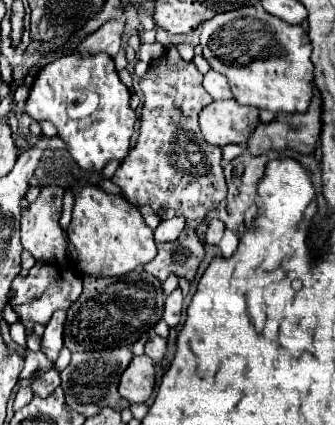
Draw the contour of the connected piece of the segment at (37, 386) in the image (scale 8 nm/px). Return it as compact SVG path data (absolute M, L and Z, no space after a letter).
M50 369L50 371L42 373L38 379L34 379L34 383L30 387L36 395L50 395L58 385L60 385L60 373L56 369Z

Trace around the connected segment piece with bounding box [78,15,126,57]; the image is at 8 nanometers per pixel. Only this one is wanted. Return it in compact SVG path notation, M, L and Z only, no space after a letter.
M122 15L120 19L112 19L112 21L104 23L98 31L90 33L82 41L78 51L86 51L86 53L106 51L110 57L114 57L120 49L120 37L124 33L124 27L126 27L126 15Z

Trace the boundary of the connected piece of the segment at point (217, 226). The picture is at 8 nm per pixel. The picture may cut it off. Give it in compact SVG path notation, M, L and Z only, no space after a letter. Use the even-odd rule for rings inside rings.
M212 219L208 223L208 231L206 231L204 241L208 245L218 245L220 239L222 239L222 235L224 235L224 231L226 231L226 225L222 225L222 221L218 221L218 219Z

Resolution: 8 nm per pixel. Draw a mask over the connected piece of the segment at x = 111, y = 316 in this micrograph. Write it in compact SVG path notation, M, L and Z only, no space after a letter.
M134 269L126 277L84 277L84 291L68 309L64 325L64 345L72 353L124 347L138 341L160 319L164 309L162 283L154 281L144 269Z

